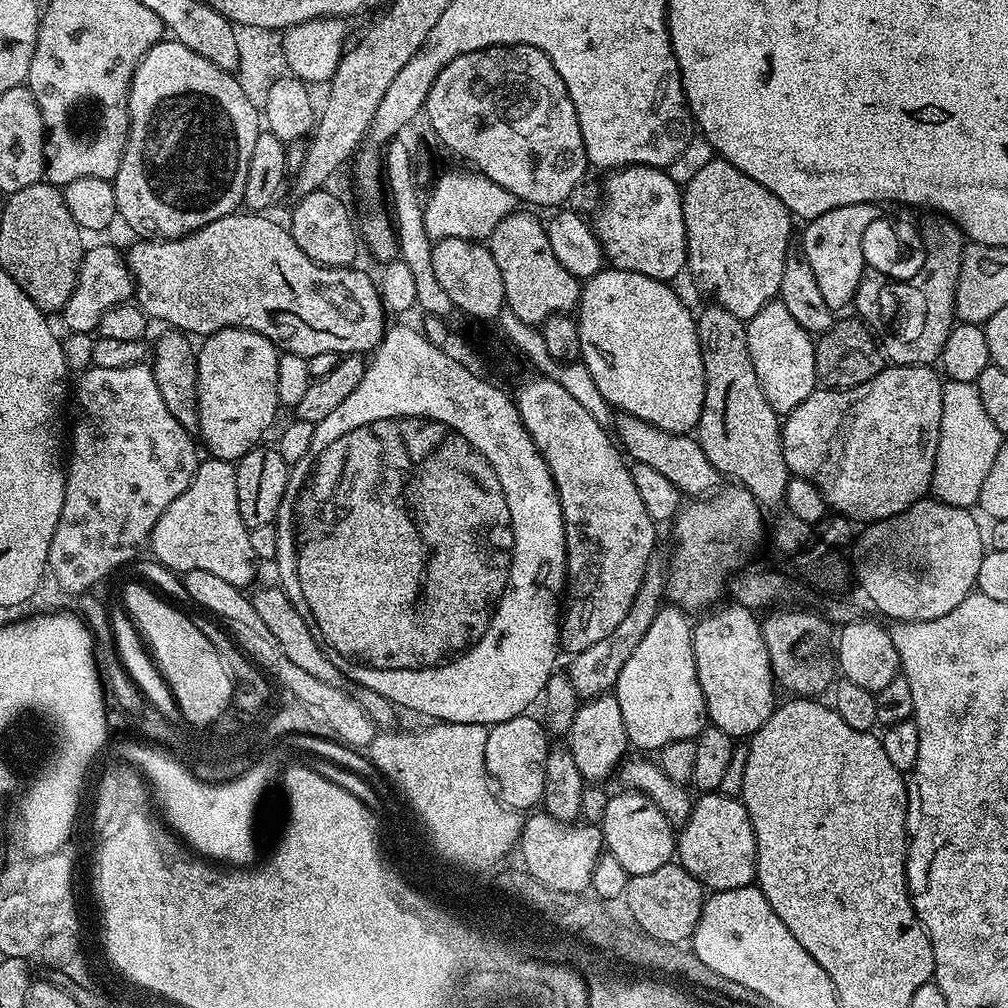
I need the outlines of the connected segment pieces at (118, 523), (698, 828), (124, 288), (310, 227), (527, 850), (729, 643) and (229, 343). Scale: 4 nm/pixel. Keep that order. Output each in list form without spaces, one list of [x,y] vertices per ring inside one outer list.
[[[141,362],[131,364],[130,366],[117,366],[114,370],[93,366],[87,372],[79,373],[77,380],[80,381],[74,384],[74,400],[76,396],[76,404],[80,407],[80,416],[84,420],[78,421],[72,428],[72,453],[69,456],[67,453],[66,456],[62,514],[58,518],[58,526],[54,530],[54,538],[50,542],[48,572],[51,579],[52,576],[56,579],[58,587],[65,588],[68,592],[76,592],[75,594],[84,594],[89,590],[95,589],[92,587],[103,576],[110,575],[115,568],[120,568],[127,560],[134,559],[139,554],[140,547],[143,544],[145,547],[149,543],[158,518],[162,518],[162,514],[166,514],[170,502],[174,502],[174,498],[178,498],[178,494],[185,492],[192,484],[193,478],[196,477],[196,468],[200,465],[201,457],[199,455],[196,456],[197,441],[194,439],[193,433],[187,432],[182,426],[182,422],[178,422],[178,418],[174,418],[174,414],[170,414],[170,410],[166,407],[166,402],[162,402],[162,394],[158,390],[158,382],[154,382],[154,374],[147,363]]]
[[[719,790],[701,795],[692,805],[690,818],[679,829],[675,855],[705,889],[725,892],[749,887],[756,879],[756,839],[744,801],[724,796]]]
[[[96,244],[85,251],[78,282],[74,286],[74,294],[70,294],[70,302],[62,309],[65,329],[68,332],[95,333],[100,326],[102,314],[119,304],[127,304],[133,299],[134,285],[132,272],[128,269],[128,261],[123,251],[119,252],[112,244]]]
[[[317,190],[297,199],[290,231],[294,242],[298,242],[298,250],[302,250],[306,258],[327,268],[347,268],[357,263],[358,228],[354,223],[354,216],[352,220],[348,213],[347,206],[334,193],[328,191]]]
[[[543,810],[533,811],[529,816],[532,817],[523,821],[518,841],[518,852],[524,855],[523,867],[553,890],[583,893],[591,885],[594,866],[605,851],[603,831],[587,822],[556,820]]]
[[[735,602],[727,603],[713,607],[695,621],[692,630],[694,658],[711,727],[720,728],[733,738],[748,738],[778,707],[778,685],[772,678],[766,642],[755,611]]]
[[[227,328],[226,330],[218,330],[217,332],[213,332],[212,335],[203,337],[202,343],[204,345],[199,345],[197,354],[196,354],[196,361],[198,362],[198,422],[200,423],[200,427],[198,429],[198,436],[199,439],[202,441],[204,439],[204,444],[208,447],[207,455],[209,457],[218,459],[218,460],[231,460],[233,462],[240,460],[241,458],[246,455],[246,453],[251,449],[257,447],[261,443],[260,440],[264,436],[264,431],[267,430],[268,427],[271,426],[272,423],[276,420],[276,408],[279,409],[281,407],[280,399],[278,398],[278,362],[280,361],[281,353],[278,351],[275,344],[270,342],[270,338],[266,338],[262,334],[258,334],[254,330],[250,330],[249,328]]]

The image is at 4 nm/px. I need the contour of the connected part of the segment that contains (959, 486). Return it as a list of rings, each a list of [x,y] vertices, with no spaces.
[[[948,380],[942,390],[942,426],[938,438],[938,454],[934,462],[931,495],[943,504],[971,509],[979,501],[982,482],[998,458],[1005,433],[994,426],[975,384]]]

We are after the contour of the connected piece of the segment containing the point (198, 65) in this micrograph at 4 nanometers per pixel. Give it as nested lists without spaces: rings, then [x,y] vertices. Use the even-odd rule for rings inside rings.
[[[174,38],[161,39],[140,60],[140,65],[132,75],[132,85],[128,91],[128,141],[122,154],[122,162],[114,177],[116,185],[116,210],[121,221],[125,220],[144,238],[176,240],[180,236],[188,236],[194,230],[206,226],[223,216],[231,216],[244,203],[244,187],[246,186],[246,170],[250,166],[250,154],[254,151],[254,142],[258,142],[258,134],[262,131],[262,116],[258,108],[250,102],[237,77],[231,72],[224,72],[214,62],[202,58],[202,54],[194,54],[186,46],[182,46]]]

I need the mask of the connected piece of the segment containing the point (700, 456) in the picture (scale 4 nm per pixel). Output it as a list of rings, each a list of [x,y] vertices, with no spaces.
[[[620,414],[616,416],[614,436],[629,461],[637,460],[648,467],[649,473],[662,474],[662,478],[666,478],[669,484],[676,487],[677,493],[685,492],[688,498],[703,497],[721,483],[720,473],[706,458],[695,435],[667,432],[650,422],[642,422],[633,416]]]

